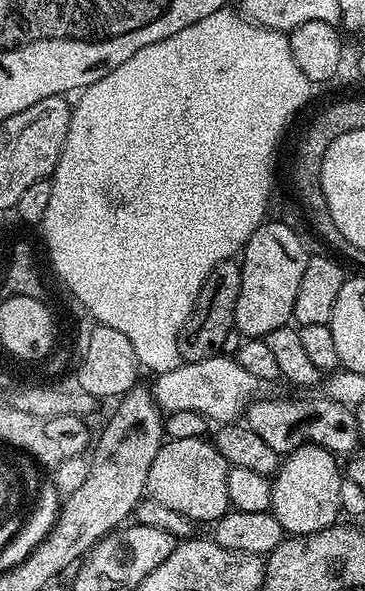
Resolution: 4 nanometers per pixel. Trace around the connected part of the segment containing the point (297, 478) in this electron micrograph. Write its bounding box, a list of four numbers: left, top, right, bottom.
[269,445,344,535]

